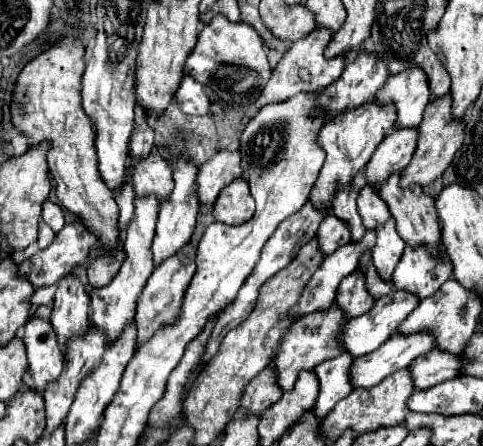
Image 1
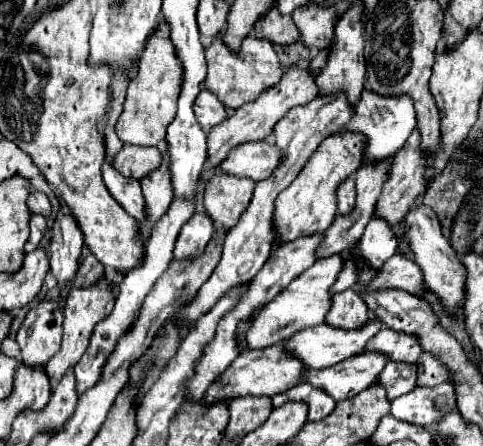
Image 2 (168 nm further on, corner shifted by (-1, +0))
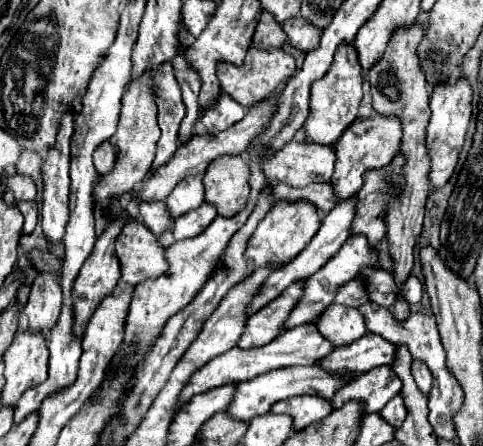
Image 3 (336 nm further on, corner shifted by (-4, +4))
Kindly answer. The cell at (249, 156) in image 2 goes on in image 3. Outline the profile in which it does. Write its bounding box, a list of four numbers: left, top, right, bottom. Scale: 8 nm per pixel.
[261,138,335,186]

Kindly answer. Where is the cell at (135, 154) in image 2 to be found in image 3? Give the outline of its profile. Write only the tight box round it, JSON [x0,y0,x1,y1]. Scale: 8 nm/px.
[93,142,117,176]

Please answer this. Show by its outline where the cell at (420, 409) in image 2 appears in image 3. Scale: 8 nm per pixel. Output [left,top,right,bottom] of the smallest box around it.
[381,394,407,428]

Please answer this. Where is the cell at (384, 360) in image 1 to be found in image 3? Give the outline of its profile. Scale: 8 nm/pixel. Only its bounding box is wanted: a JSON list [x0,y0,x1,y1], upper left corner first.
[227,364,353,420]

